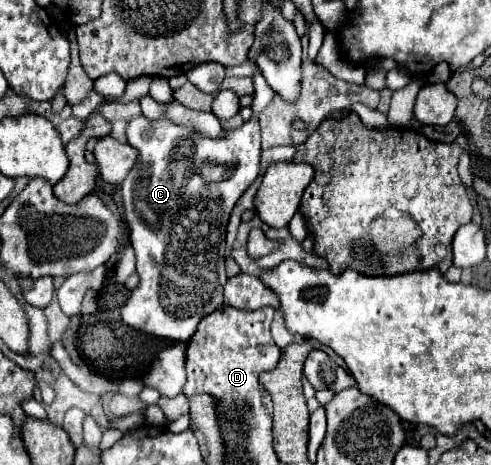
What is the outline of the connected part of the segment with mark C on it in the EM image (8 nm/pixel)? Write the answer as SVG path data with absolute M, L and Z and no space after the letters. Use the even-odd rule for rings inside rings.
M260 72L254 76L254 102L252 102L252 110L256 112L256 120L248 120L242 128L238 130L226 130L226 136L216 140L216 138L204 138L204 136L194 136L192 130L188 128L182 128L182 126L176 126L172 124L168 118L158 118L158 120L148 120L146 116L138 116L134 118L132 122L128 122L128 130L126 130L126 136L128 136L128 144L134 146L140 156L138 156L138 162L136 166L132 168L132 172L126 176L124 184L122 184L122 198L124 198L124 214L126 214L126 222L130 226L130 242L132 242L132 248L136 252L136 272L140 274L140 284L138 288L132 292L132 296L128 298L128 302L122 306L122 320L132 326L132 328L138 328L142 332L148 332L148 334L154 334L154 336L160 336L160 338L170 338L170 340L190 340L192 334L196 332L196 326L200 324L200 320L208 314L212 314L214 310L222 308L222 290L224 290L224 282L228 280L226 278L226 272L224 272L224 238L226 238L226 224L228 224L228 216L234 208L234 204L238 202L238 198L244 194L244 190L256 180L258 176L258 170L260 170L260 126L258 126L258 112L262 108L266 108L266 104L270 104L274 98L274 90L266 84L266 80ZM204 164L210 164L214 168L220 168L220 176L216 176L214 180L208 180L204 174L202 174L202 166Z

